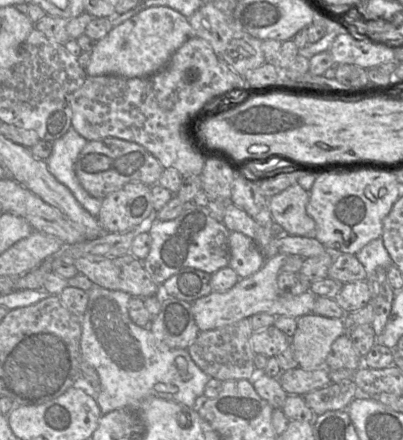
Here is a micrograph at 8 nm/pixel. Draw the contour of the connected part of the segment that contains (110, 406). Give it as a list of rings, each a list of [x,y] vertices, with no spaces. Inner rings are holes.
[[[82,273],[67,279],[68,285],[83,289],[88,292],[88,304],[82,316],[82,336],[80,348],[82,358],[87,361],[98,373],[100,383],[96,402],[103,414],[121,408],[131,408],[137,410],[141,403],[151,397],[158,397],[168,401],[184,404],[190,408],[195,408],[204,398],[204,390],[208,381],[212,378],[204,373],[192,360],[187,349],[174,349],[161,343],[149,330],[148,327],[136,325],[128,313],[128,303],[132,297],[128,293],[120,290],[110,290],[95,285],[88,277]],[[182,357],[186,361],[186,370],[180,370],[175,365],[175,359]],[[156,383],[173,385],[177,387],[177,392],[158,392],[154,389]]]

